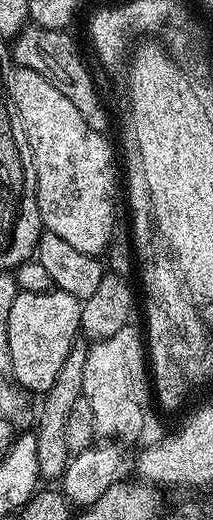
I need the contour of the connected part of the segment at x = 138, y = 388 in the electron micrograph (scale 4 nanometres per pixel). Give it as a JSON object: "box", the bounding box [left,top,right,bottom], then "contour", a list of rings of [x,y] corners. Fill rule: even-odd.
{"box":[82,326,152,440],"contour":[[[134,326],[116,330],[112,338],[97,341],[89,349],[84,364],[82,395],[92,406],[95,415],[97,437],[130,440],[142,430],[146,416],[144,410],[152,404],[152,380],[146,376],[148,369],[148,348],[144,336]]]}

